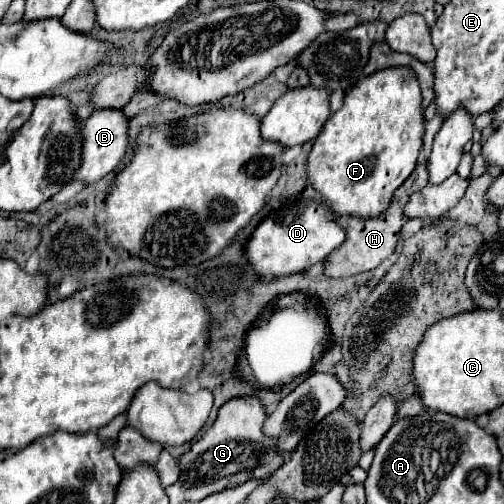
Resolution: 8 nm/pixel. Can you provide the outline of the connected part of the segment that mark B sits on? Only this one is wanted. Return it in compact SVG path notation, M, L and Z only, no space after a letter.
M99 109L91 113L91 117L83 123L83 157L79 169L75 169L73 173L75 181L83 181L87 185L95 183L119 165L121 157L129 147L127 123L129 119L119 109Z

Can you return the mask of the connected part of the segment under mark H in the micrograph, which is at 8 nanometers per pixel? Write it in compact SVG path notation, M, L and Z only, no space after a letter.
M419 163L415 167L415 171L409 175L409 179L395 191L395 197L391 201L391 207L377 219L357 219L357 217L337 217L335 221L345 229L347 237L343 241L343 245L339 245L339 249L331 251L327 255L327 261L325 261L325 269L323 273L327 277L351 277L351 275L357 275L357 273L363 273L363 271L371 271L375 269L381 261L385 261L387 257L393 255L395 247L397 247L397 241L399 241L399 231L401 227L407 223L407 217L403 215L403 207L405 203L409 201L409 197L423 189L427 185L427 165L425 163Z

